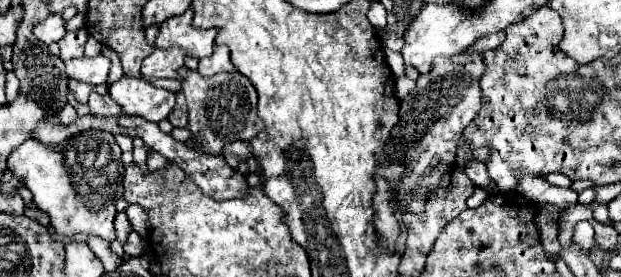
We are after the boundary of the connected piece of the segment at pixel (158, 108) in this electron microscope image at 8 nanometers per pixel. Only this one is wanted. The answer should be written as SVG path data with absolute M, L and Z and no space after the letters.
M124 76L110 86L112 100L122 108L124 116L140 116L148 122L160 122L168 118L176 100L174 92L156 88L140 78Z

